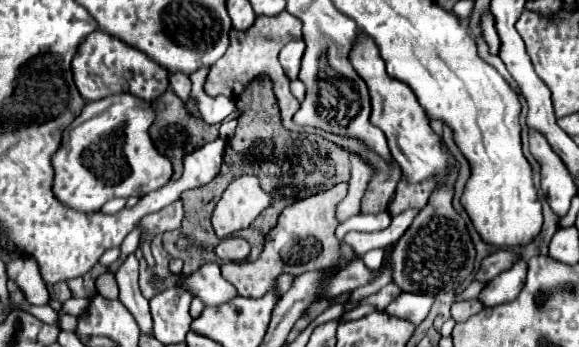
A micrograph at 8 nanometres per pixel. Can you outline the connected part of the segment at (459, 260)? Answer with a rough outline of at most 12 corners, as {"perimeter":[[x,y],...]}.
{"perimeter":[[366,33],[350,61],[412,183],[436,179],[388,257],[406,293],[458,291],[476,249],[452,207],[460,163]]}

